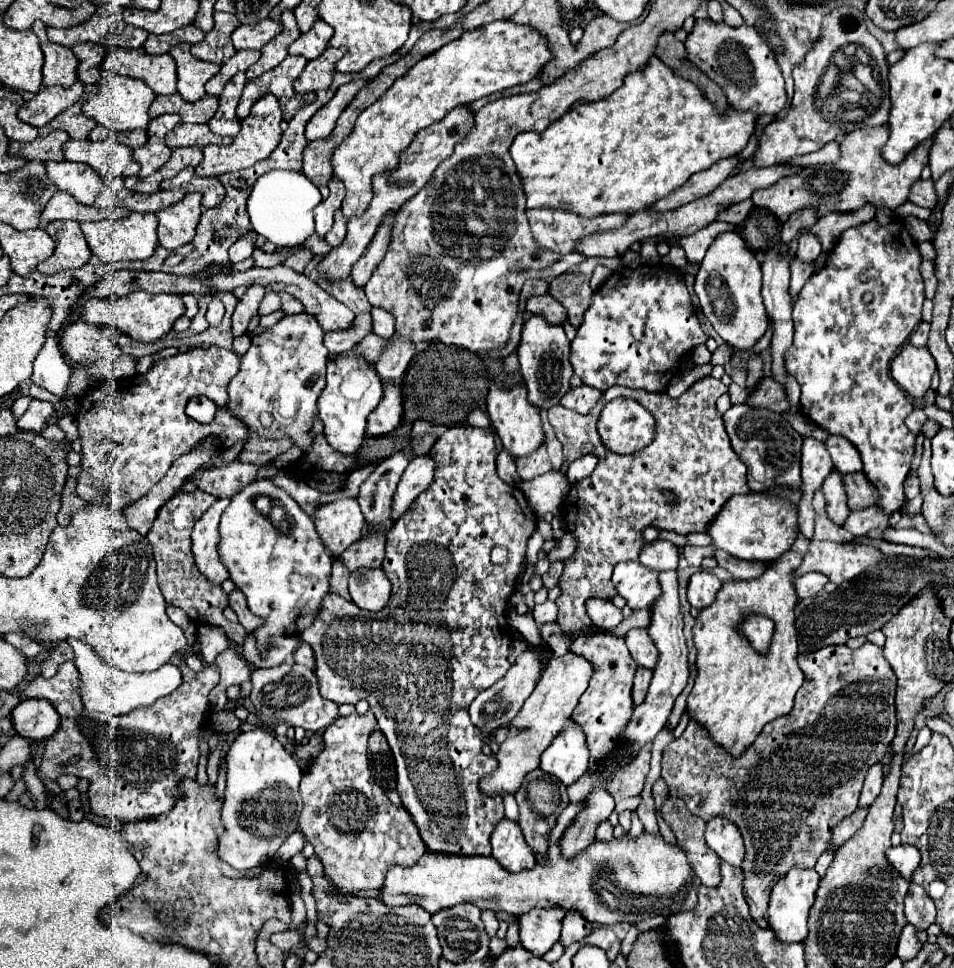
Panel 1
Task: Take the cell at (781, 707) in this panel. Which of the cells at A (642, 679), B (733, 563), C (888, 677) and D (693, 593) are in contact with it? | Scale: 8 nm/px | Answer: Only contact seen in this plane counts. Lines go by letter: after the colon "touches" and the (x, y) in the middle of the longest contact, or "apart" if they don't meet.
A: apart
B: touches (752, 577)
C: touches (762, 727)
D: touches (715, 597)

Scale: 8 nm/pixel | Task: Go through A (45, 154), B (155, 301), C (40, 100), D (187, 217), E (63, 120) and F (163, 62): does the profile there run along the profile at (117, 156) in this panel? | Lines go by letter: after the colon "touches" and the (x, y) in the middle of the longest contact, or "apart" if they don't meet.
A: touches (62, 149)
B: apart
C: apart
D: apart
E: touches (78, 139)
F: apart

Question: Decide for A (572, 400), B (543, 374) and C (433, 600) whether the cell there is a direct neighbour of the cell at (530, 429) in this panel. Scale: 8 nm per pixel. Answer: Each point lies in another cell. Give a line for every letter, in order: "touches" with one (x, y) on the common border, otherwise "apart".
A: apart
B: touches (528, 397)
C: touches (496, 436)

